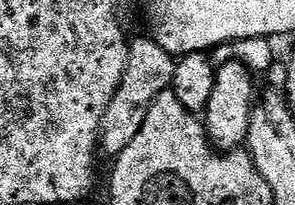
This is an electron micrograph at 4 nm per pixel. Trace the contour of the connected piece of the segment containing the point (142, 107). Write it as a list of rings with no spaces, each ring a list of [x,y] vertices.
[[[142,35],[129,41],[127,67],[123,71],[123,79],[101,124],[99,149],[104,156],[106,153],[109,159],[116,159],[127,147],[127,143],[131,143],[131,139],[139,135],[139,127],[143,127],[143,119],[147,119],[151,103],[155,103],[162,91],[172,86],[176,66],[174,54],[163,51],[163,47],[159,47],[159,43],[152,37]]]

